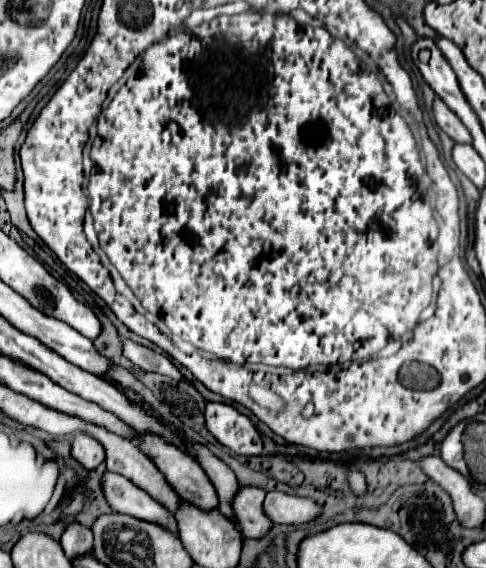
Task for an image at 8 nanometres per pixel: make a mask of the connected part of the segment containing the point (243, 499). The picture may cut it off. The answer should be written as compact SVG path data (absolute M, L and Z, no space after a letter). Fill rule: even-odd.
M240 486L240 492L232 498L232 510L240 532L246 538L262 538L270 528L270 520L262 510L266 490L256 486Z

